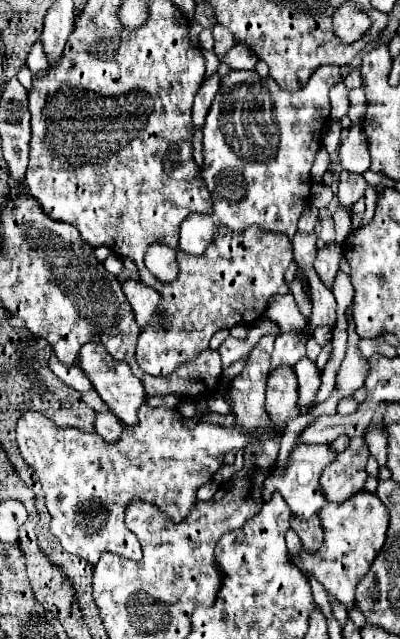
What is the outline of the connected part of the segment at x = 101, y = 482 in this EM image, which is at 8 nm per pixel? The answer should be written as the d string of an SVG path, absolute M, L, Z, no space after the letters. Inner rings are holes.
M147 405L139 409L139 425L125 427L119 441L115 443L105 443L97 433L83 433L79 429L55 429L51 427L49 417L33 411L23 413L17 423L17 445L21 457L35 469L39 483L45 491L47 509L51 513L51 533L61 541L65 551L79 555L91 565L95 565L99 561L99 555L105 551L117 553L133 561L141 559L141 547L137 543L137 537L124 523L127 503L131 503L133 499L145 499L161 507L161 511L165 511L175 523L179 523L197 503L197 489L211 481L217 469L223 465L223 455L237 453L239 449L249 447L249 443L271 439L275 435L283 435L283 429L257 427L245 431L239 425L221 427L211 423L185 427L183 415L177 409L153 409Z

